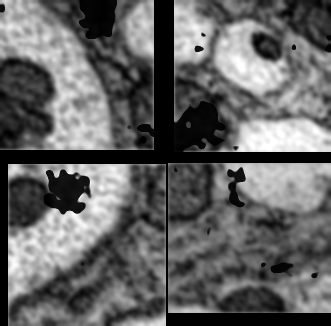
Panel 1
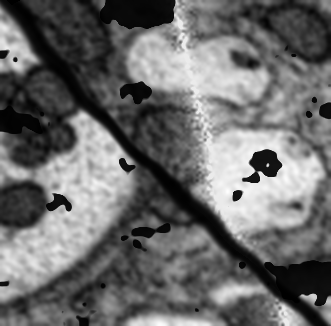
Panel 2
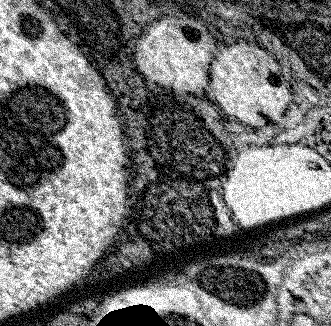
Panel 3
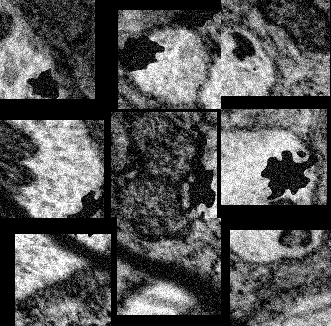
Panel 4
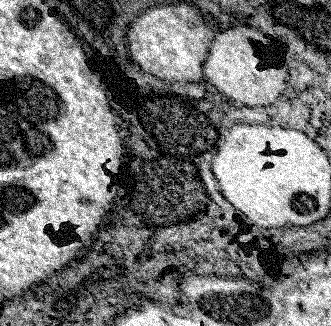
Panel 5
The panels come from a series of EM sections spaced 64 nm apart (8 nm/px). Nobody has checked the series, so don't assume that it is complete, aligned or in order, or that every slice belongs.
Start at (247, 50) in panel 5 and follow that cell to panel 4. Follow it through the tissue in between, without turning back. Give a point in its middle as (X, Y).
(231, 68)

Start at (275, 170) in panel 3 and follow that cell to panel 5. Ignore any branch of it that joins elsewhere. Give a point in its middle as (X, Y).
(278, 177)

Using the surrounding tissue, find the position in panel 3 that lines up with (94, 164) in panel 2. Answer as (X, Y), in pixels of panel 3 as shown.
(88, 181)

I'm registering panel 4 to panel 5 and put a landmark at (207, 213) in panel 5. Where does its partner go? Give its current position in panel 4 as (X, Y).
(194, 229)

